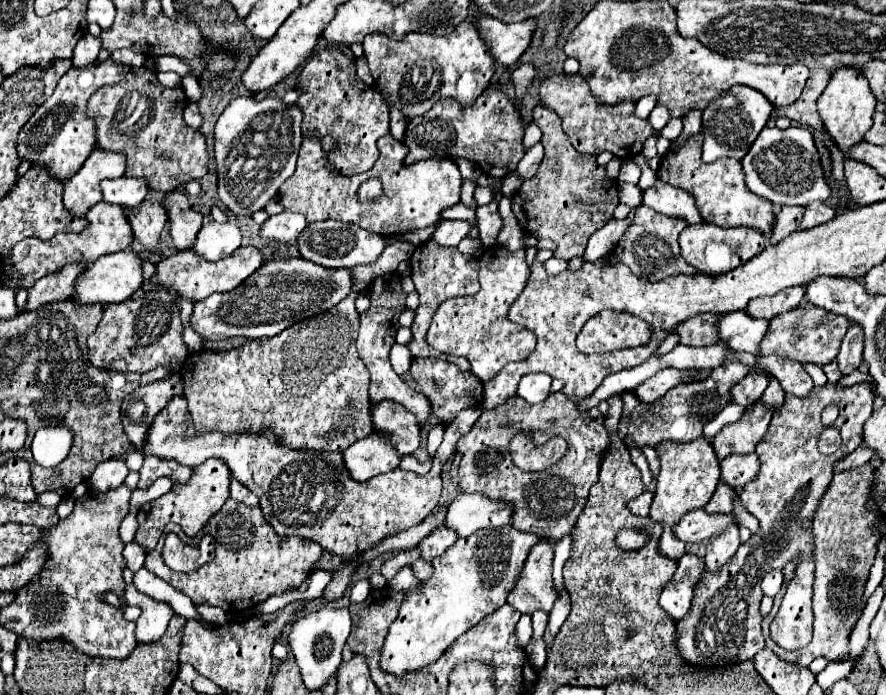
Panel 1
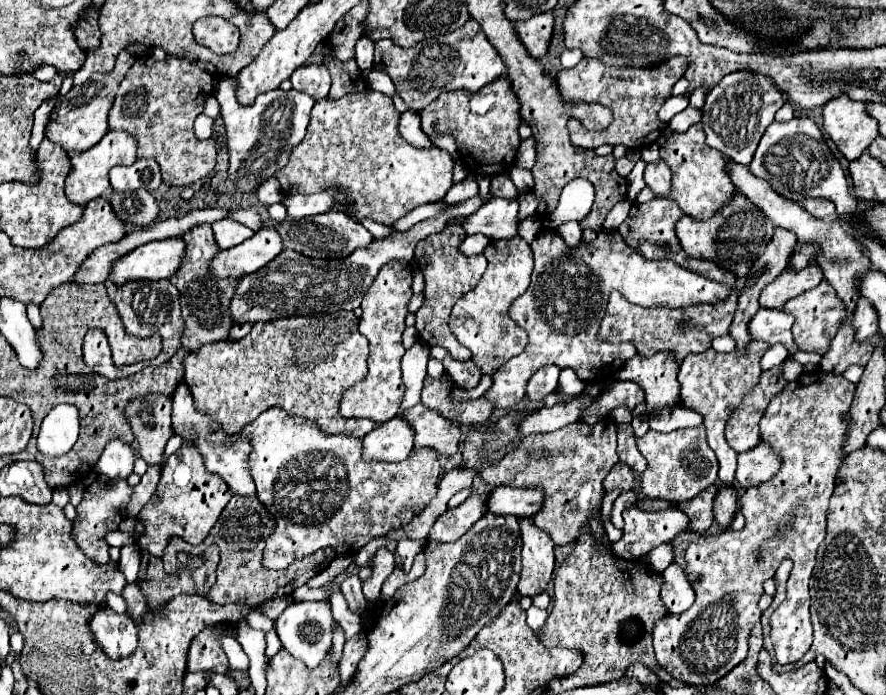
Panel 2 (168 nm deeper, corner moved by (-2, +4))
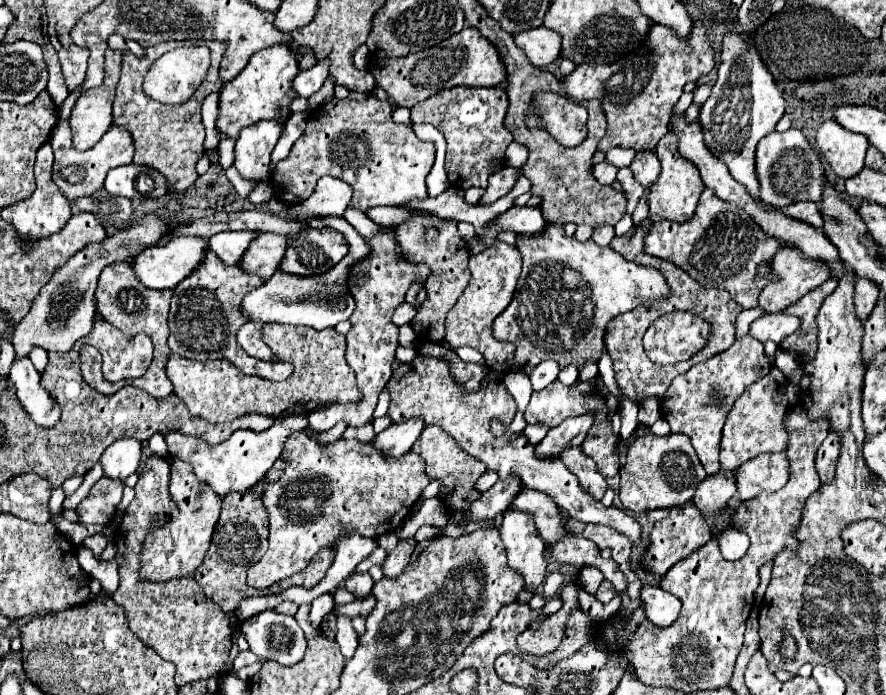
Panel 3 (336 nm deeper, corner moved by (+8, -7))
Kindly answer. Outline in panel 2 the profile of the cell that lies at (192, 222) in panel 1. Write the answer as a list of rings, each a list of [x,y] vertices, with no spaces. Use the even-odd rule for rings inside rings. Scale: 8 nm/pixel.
[[[199,225],[199,229],[191,229],[191,233],[183,235],[183,241],[187,241],[187,255],[183,255],[183,265],[177,269],[175,273],[175,285],[181,293],[181,311],[183,311],[183,319],[185,319],[185,333],[181,337],[181,343],[185,349],[195,351],[205,343],[215,343],[215,341],[225,341],[227,339],[227,331],[231,327],[231,315],[229,315],[229,301],[233,297],[233,289],[237,279],[221,279],[217,281],[215,277],[209,275],[207,271],[207,263],[209,259],[219,251],[215,239],[213,239],[213,231],[211,225]]]

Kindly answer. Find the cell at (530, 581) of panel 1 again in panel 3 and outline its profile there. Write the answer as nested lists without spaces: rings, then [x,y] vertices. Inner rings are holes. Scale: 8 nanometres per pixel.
[[[507,508],[503,512],[503,522],[501,522],[499,532],[501,532],[501,540],[503,540],[505,550],[507,550],[509,566],[523,574],[527,590],[537,590],[545,580],[547,560],[545,560],[545,542],[541,540],[539,532],[533,524],[533,516],[529,516],[529,512],[513,512],[511,508]]]

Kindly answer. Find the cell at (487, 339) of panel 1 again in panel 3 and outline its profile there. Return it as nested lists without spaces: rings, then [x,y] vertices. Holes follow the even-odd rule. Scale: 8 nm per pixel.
[[[497,242],[493,248],[487,248],[479,254],[473,254],[469,258],[469,270],[471,270],[471,280],[469,286],[463,290],[461,298],[457,304],[449,310],[447,322],[445,322],[445,342],[453,348],[459,346],[471,346],[479,350],[487,362],[487,366],[493,372],[505,374],[513,368],[515,364],[515,348],[509,342],[499,342],[493,338],[491,324],[493,320],[509,306],[515,284],[521,274],[521,254],[515,246]]]

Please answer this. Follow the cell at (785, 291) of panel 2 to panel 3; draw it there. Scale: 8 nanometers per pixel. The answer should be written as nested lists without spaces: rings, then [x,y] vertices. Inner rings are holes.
[[[779,248],[777,254],[773,256],[771,266],[773,266],[773,272],[779,276],[779,280],[775,284],[771,282],[759,296],[759,306],[765,312],[781,312],[781,310],[789,308],[793,302],[797,302],[801,296],[805,296],[807,292],[811,292],[813,288],[817,288],[831,276],[831,270],[827,264],[801,256],[801,252],[797,252],[797,248]]]

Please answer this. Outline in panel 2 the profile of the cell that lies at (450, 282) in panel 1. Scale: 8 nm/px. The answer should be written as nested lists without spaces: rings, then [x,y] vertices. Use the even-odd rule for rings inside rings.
[[[451,225],[447,227],[443,233],[437,233],[437,235],[431,235],[431,237],[425,237],[423,241],[417,243],[415,247],[415,259],[417,259],[417,265],[421,269],[421,273],[425,275],[425,301],[423,305],[419,307],[419,311],[415,313],[417,315],[417,333],[421,337],[421,341],[429,347],[433,345],[441,345],[445,347],[451,357],[455,357],[457,361],[469,361],[471,359],[471,353],[455,339],[455,335],[449,331],[447,327],[447,321],[449,321],[449,313],[451,313],[451,307],[455,305],[455,301],[465,295],[467,291],[471,291],[485,267],[487,267],[487,259],[483,255],[463,255],[457,247],[459,243],[465,239],[465,233],[461,229],[461,225]]]

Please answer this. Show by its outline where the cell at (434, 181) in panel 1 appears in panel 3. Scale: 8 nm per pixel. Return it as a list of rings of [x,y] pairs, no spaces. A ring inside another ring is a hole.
[[[349,92],[345,100],[333,98],[321,108],[317,108],[313,116],[307,120],[305,134],[293,144],[289,156],[273,170],[271,180],[273,180],[275,196],[285,204],[307,200],[315,190],[317,178],[329,174],[333,178],[341,178],[353,188],[351,206],[357,210],[367,210],[371,206],[399,206],[415,198],[419,200],[427,198],[425,178],[435,160],[435,144],[419,140],[411,124],[397,124],[393,122],[391,114],[393,114],[391,104],[387,100],[375,98],[373,92],[365,92],[365,94]]]

